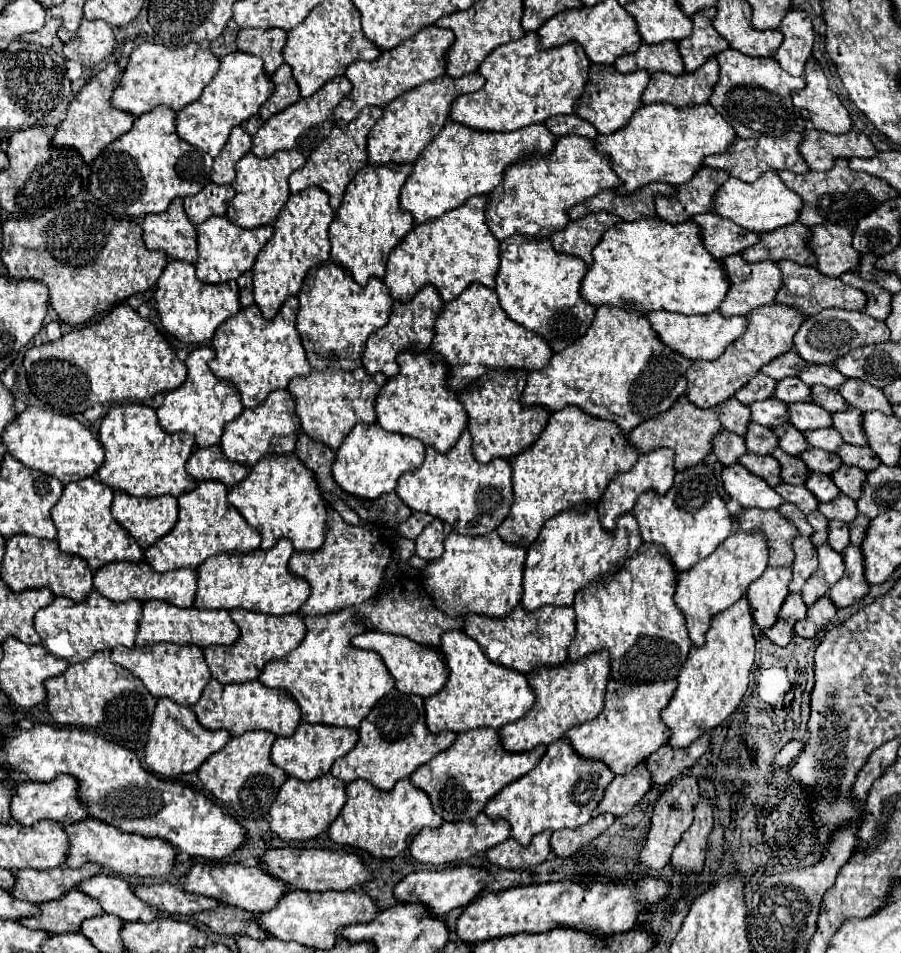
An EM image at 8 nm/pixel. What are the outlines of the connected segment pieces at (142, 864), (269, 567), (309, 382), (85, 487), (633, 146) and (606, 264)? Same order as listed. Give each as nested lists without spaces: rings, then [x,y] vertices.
[[[93,818],[63,826],[63,830],[69,836],[69,850],[65,856],[65,864],[69,868],[79,868],[87,862],[97,862],[99,866],[123,876],[165,876],[175,864],[177,852],[171,850],[167,842],[159,842],[155,838],[139,838],[137,834],[121,834],[121,830],[115,830],[115,826],[95,822]]]
[[[281,538],[271,550],[255,550],[251,554],[219,554],[207,558],[197,568],[197,594],[193,606],[199,610],[233,610],[243,608],[251,612],[283,616],[293,614],[307,602],[307,582],[299,582],[287,570],[289,556],[293,554],[291,542]]]
[[[365,370],[355,372],[311,372],[303,378],[293,378],[289,384],[289,392],[295,400],[295,410],[299,420],[303,422],[303,432],[331,450],[337,450],[345,436],[353,430],[355,424],[373,424],[375,422],[375,402],[379,398],[381,388],[387,378],[383,374],[369,376]]]
[[[85,478],[79,482],[71,482],[63,488],[63,496],[53,506],[53,522],[57,528],[57,542],[65,554],[75,554],[87,560],[87,564],[97,570],[109,562],[139,562],[143,558],[143,550],[139,544],[115,522],[111,516],[113,492],[109,486],[101,484],[95,478]]]
[[[655,102],[635,110],[631,120],[617,132],[595,138],[595,148],[599,154],[611,160],[611,168],[621,178],[621,186],[615,188],[617,194],[631,194],[645,186],[647,182],[667,182],[673,186],[685,184],[703,166],[703,158],[711,154],[721,154],[735,140],[731,124],[725,122],[715,108],[707,104],[675,108],[671,104]]]
[[[659,218],[619,222],[603,234],[593,250],[593,266],[581,280],[581,296],[595,308],[617,306],[623,310],[667,310],[679,314],[711,314],[727,292],[727,274],[703,248],[699,226],[693,222],[667,224]]]

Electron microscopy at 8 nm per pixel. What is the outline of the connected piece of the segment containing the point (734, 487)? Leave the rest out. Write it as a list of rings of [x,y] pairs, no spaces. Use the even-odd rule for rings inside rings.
[[[741,464],[725,466],[721,470],[721,482],[731,500],[737,500],[743,508],[779,508],[783,500],[775,490],[759,476],[747,474]]]

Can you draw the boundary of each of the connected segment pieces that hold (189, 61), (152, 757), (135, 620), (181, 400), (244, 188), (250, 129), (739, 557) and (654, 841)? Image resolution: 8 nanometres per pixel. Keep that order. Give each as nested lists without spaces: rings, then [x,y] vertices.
[[[145,42],[131,52],[121,82],[111,96],[111,106],[129,112],[133,116],[147,114],[161,104],[177,112],[201,96],[201,90],[215,76],[217,66],[219,66],[219,58],[215,58],[201,44],[191,42],[185,48],[165,48],[161,44]]]
[[[161,698],[157,700],[157,706],[151,718],[149,740],[145,746],[145,762],[151,772],[159,774],[161,778],[173,780],[181,774],[195,772],[211,754],[223,750],[229,738],[231,736],[223,734],[223,730],[219,730],[219,734],[207,734],[207,730],[203,730],[203,726],[195,722],[195,714],[191,708],[179,706],[167,698]]]
[[[91,592],[85,602],[71,602],[69,598],[55,598],[49,606],[35,614],[35,630],[41,636],[41,644],[57,658],[69,664],[79,664],[89,660],[97,650],[111,650],[115,646],[133,648],[141,616],[141,602],[111,602],[99,592]]]
[[[197,346],[185,360],[187,364],[187,380],[173,392],[167,392],[163,398],[163,406],[157,408],[159,426],[163,426],[169,434],[191,434],[199,448],[209,448],[219,444],[223,428],[227,422],[235,420],[241,412],[241,398],[235,386],[227,380],[217,380],[208,364],[215,357],[211,346]]]
[[[283,150],[283,152],[275,152],[271,158],[257,158],[251,152],[247,156],[243,156],[237,162],[237,178],[235,178],[235,198],[229,202],[227,208],[227,218],[247,230],[253,230],[257,226],[265,226],[265,224],[273,224],[277,214],[281,212],[281,208],[285,206],[287,198],[289,198],[289,176],[301,168],[307,162],[307,158],[297,152],[297,150]]]
[[[287,64],[279,66],[277,72],[271,74],[271,82],[273,82],[275,90],[273,90],[273,94],[269,96],[269,100],[259,108],[259,112],[257,112],[253,118],[249,118],[249,120],[245,120],[245,122],[241,124],[241,128],[247,130],[247,134],[251,134],[251,136],[259,130],[259,126],[261,126],[267,118],[271,118],[273,114],[285,110],[287,106],[295,104],[295,102],[301,98],[301,96],[299,96],[297,82],[295,82],[295,78],[293,78],[293,74],[291,74],[291,68],[289,68]]]
[[[735,532],[723,544],[719,544],[711,556],[697,562],[691,570],[679,574],[675,604],[685,614],[685,626],[691,638],[691,646],[695,648],[703,646],[705,632],[711,626],[711,618],[727,610],[739,598],[743,598],[749,584],[757,580],[765,568],[767,568],[767,542],[763,542],[763,534]]]
[[[691,776],[675,780],[659,796],[659,800],[655,804],[655,810],[653,810],[653,816],[651,816],[651,828],[649,828],[649,834],[647,834],[647,844],[643,846],[643,850],[639,854],[639,862],[645,868],[661,870],[661,868],[667,866],[673,848],[681,840],[683,832],[689,828],[689,822],[693,822],[693,810],[695,810],[697,802],[699,802],[699,788],[697,788],[697,780],[691,778]]]

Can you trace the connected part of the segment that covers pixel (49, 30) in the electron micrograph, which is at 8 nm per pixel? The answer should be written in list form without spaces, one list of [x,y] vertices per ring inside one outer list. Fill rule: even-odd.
[[[49,18],[39,32],[23,34],[21,38],[27,40],[27,42],[37,42],[37,44],[41,44],[41,46],[51,46],[53,40],[55,40],[55,36],[57,36],[57,30],[59,30],[59,28],[61,28],[61,22],[55,20],[55,18]]]

